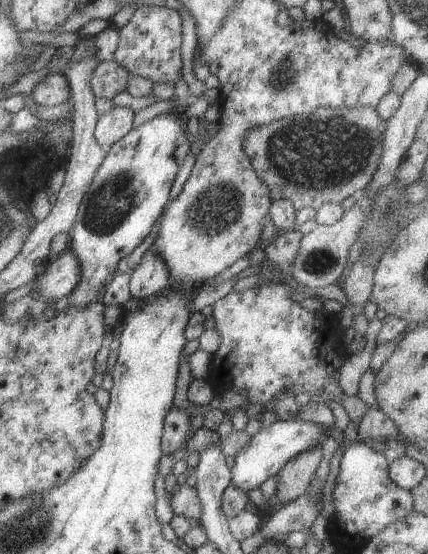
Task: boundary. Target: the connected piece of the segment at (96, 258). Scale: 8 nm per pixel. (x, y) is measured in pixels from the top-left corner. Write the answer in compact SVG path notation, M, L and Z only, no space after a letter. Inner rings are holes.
M168 111L155 116L140 127L132 128L124 137L115 141L106 149L103 164L96 171L89 191L84 194L74 225L69 231L68 251L79 262L81 276L77 286L69 293L68 301L72 308L86 308L98 302L100 291L110 277L118 272L119 261L130 255L140 243L148 237L154 223L163 214L165 207L172 200L170 190L180 164L191 151L187 138L187 119Z

